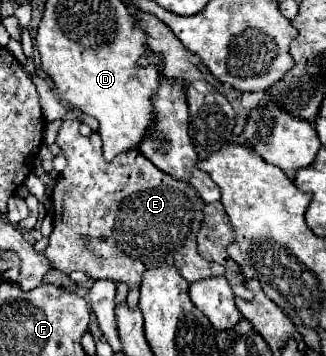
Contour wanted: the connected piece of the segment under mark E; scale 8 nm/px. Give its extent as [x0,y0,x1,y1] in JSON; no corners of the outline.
[45,117,225,287]

